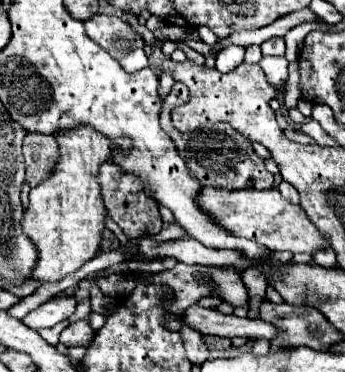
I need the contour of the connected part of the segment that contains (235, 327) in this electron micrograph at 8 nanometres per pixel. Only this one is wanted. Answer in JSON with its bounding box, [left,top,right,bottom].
[183,305,277,339]

